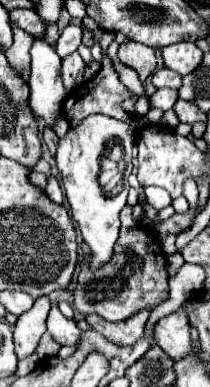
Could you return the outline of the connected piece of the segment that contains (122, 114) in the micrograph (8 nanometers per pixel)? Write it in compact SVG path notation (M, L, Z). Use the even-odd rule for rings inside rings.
M103 52L103 62L101 62L99 74L97 74L93 80L84 82L78 87L76 91L73 90L73 92L70 93L63 106L64 117L69 120L69 124L81 122L81 120L85 120L85 118L91 114L109 114L109 116L113 116L113 118L117 118L117 120L129 120L129 114L135 114L135 102L137 102L139 96L135 96L135 94L119 80L119 74L115 72L113 62L111 62L111 58L109 58L105 52Z

